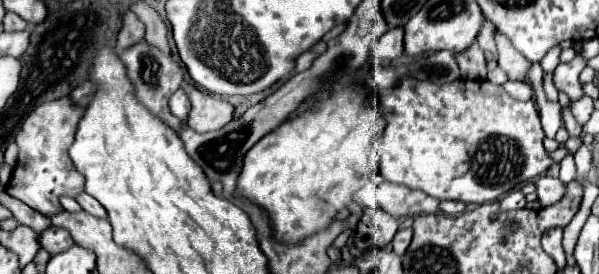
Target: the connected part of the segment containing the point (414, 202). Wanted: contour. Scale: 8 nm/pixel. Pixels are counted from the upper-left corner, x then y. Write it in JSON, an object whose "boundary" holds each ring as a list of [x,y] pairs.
{"boundary":[[[393,182],[379,184],[373,198],[379,206],[383,206],[395,218],[439,212],[439,200],[429,198],[429,194],[421,190],[411,190]]]}

